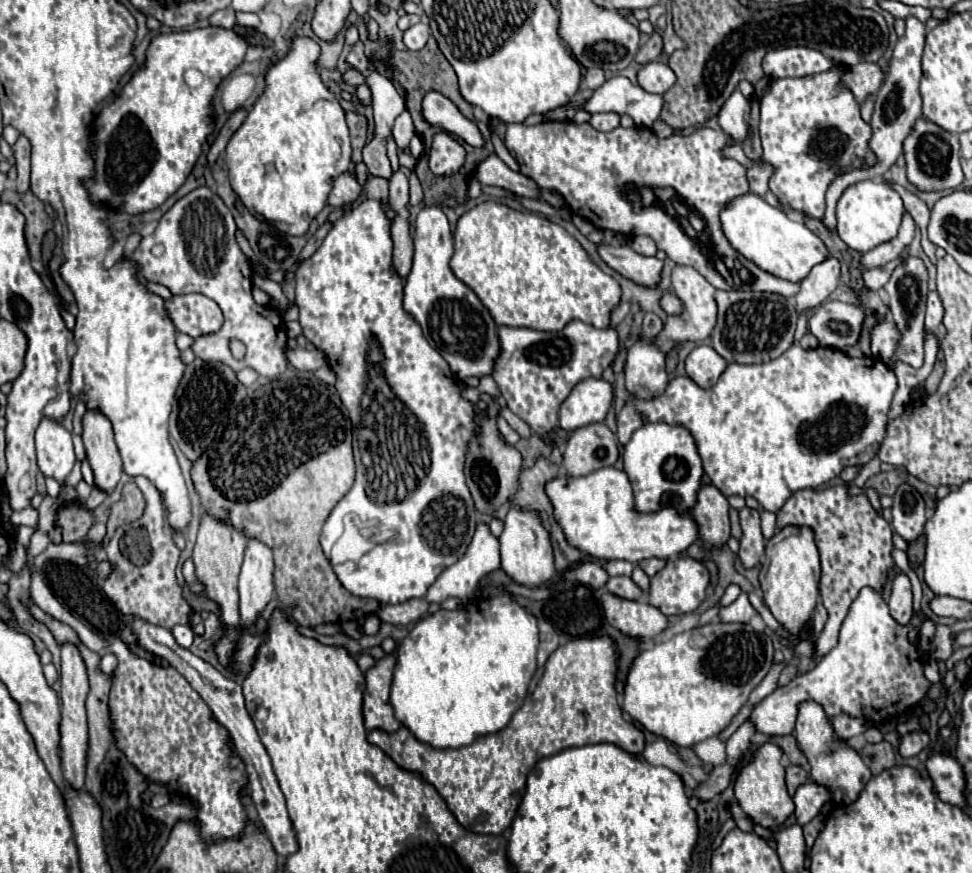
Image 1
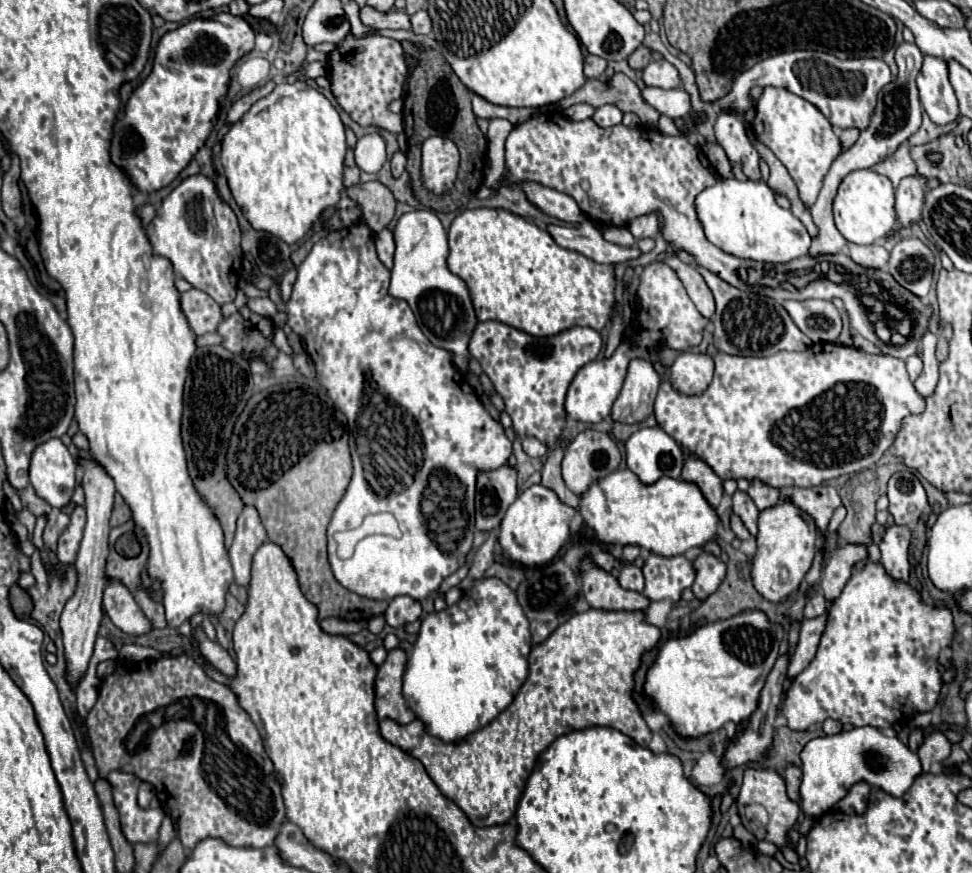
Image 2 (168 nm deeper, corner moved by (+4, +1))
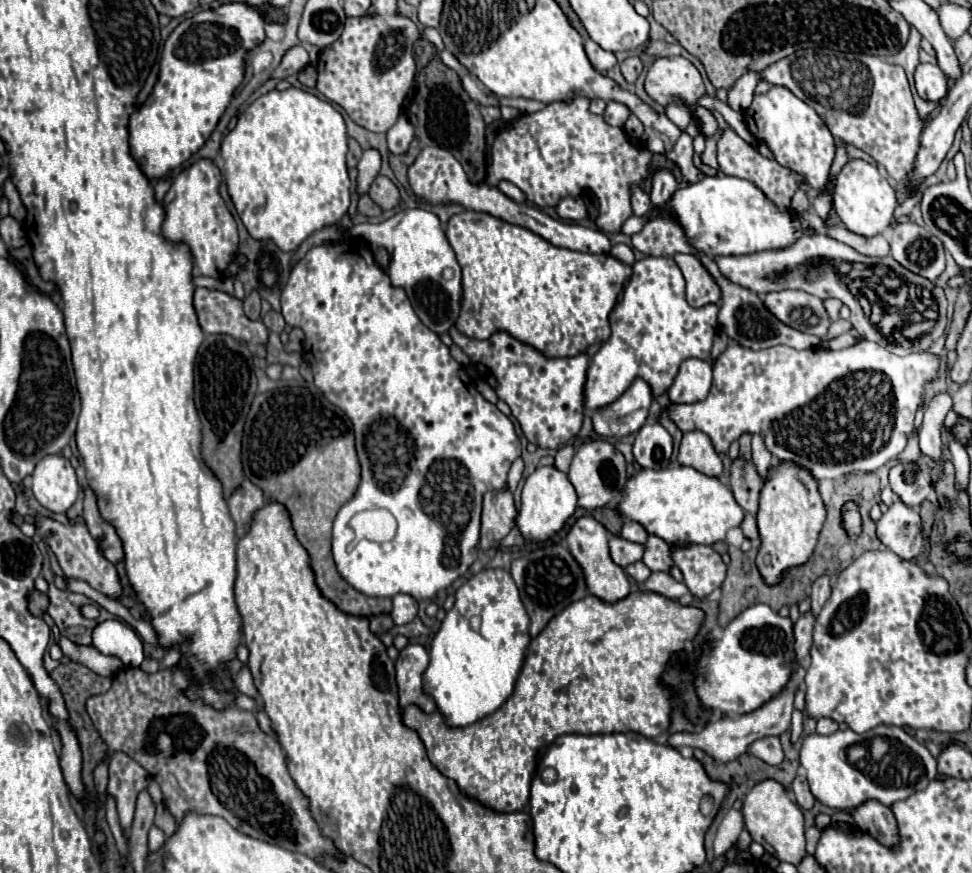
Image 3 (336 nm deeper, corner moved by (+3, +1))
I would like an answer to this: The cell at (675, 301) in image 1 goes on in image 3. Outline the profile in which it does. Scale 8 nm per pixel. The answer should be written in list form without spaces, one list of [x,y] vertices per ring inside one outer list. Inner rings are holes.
[[[642,258],[624,288],[622,300],[610,312],[610,338],[600,346],[588,366],[584,388],[586,408],[612,404],[636,378],[650,384],[654,398],[664,394],[684,360],[700,358],[710,362],[712,340],[718,330],[718,304],[692,308],[684,296],[684,276],[674,258]]]

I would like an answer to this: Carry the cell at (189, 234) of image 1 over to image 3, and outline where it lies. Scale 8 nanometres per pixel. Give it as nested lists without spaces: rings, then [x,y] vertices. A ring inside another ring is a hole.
[[[202,158],[176,176],[162,200],[166,210],[162,234],[172,242],[186,242],[190,246],[194,254],[194,276],[222,278],[222,270],[226,270],[238,248],[238,228],[220,196],[220,182],[222,174],[218,166]]]

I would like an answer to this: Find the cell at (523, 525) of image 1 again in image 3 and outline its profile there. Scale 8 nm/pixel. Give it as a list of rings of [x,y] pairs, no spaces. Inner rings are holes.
[[[538,466],[526,480],[522,490],[522,508],[516,518],[516,526],[520,528],[522,536],[528,540],[546,540],[556,534],[564,522],[576,510],[576,490],[568,480],[568,474],[558,470],[556,466]]]

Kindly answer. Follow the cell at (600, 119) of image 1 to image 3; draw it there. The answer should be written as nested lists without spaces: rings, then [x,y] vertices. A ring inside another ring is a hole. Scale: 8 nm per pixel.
[[[608,102],[606,106],[606,112],[604,112],[604,120],[610,124],[610,126],[624,126],[624,122],[628,120],[630,116],[630,110],[620,104],[620,102]]]

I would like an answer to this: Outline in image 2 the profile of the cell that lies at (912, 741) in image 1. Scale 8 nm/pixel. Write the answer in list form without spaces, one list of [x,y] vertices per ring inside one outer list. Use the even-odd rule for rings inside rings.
[[[931,732],[929,736],[925,736],[923,744],[917,750],[923,764],[923,772],[929,772],[931,764],[947,760],[949,752],[951,752],[951,742],[941,732]]]

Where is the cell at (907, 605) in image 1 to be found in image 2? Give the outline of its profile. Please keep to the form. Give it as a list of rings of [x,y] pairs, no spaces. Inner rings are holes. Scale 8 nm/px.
[[[887,526],[887,534],[883,538],[883,542],[879,544],[881,548],[881,564],[885,568],[885,572],[899,582],[907,582],[909,580],[909,558],[907,558],[907,550],[909,550],[909,540],[911,540],[911,532],[907,526]]]

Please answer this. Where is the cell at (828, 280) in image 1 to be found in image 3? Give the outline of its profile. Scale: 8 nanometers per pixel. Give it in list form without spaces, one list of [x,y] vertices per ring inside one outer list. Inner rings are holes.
[[[828,192],[828,194],[818,196],[818,198],[812,202],[812,208],[816,210],[816,214],[818,214],[820,218],[826,218],[826,216],[828,216],[828,212],[830,212],[830,200],[832,200],[832,194]]]

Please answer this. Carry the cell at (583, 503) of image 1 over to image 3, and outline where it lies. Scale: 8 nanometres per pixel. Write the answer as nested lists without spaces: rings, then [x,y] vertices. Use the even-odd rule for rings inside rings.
[[[692,466],[640,470],[626,482],[624,492],[626,496],[616,506],[620,514],[626,520],[640,522],[650,534],[664,538],[668,544],[714,544],[744,520],[744,510],[734,500],[730,486]]]

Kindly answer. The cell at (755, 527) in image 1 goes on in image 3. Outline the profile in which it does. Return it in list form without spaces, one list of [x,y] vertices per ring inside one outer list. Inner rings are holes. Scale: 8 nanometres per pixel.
[[[736,458],[730,462],[730,488],[734,492],[736,502],[746,510],[758,512],[758,494],[762,488],[762,476],[756,472],[752,460]]]

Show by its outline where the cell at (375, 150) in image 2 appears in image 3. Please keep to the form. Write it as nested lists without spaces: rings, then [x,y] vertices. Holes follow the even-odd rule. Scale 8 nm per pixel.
[[[366,150],[358,162],[358,178],[356,178],[356,192],[362,196],[368,192],[370,184],[380,172],[380,154],[376,150]]]

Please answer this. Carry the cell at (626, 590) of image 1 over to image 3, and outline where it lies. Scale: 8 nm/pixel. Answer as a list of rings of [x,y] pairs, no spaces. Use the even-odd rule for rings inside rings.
[[[634,562],[630,566],[626,566],[626,574],[634,580],[634,582],[644,582],[650,576],[650,568],[644,562]]]

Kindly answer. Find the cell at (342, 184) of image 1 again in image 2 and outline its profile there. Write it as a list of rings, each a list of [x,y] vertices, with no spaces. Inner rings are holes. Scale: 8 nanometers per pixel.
[[[379,182],[357,184],[353,188],[345,188],[345,194],[351,196],[363,208],[363,218],[373,232],[387,228],[387,224],[395,216],[395,198],[393,194]]]

